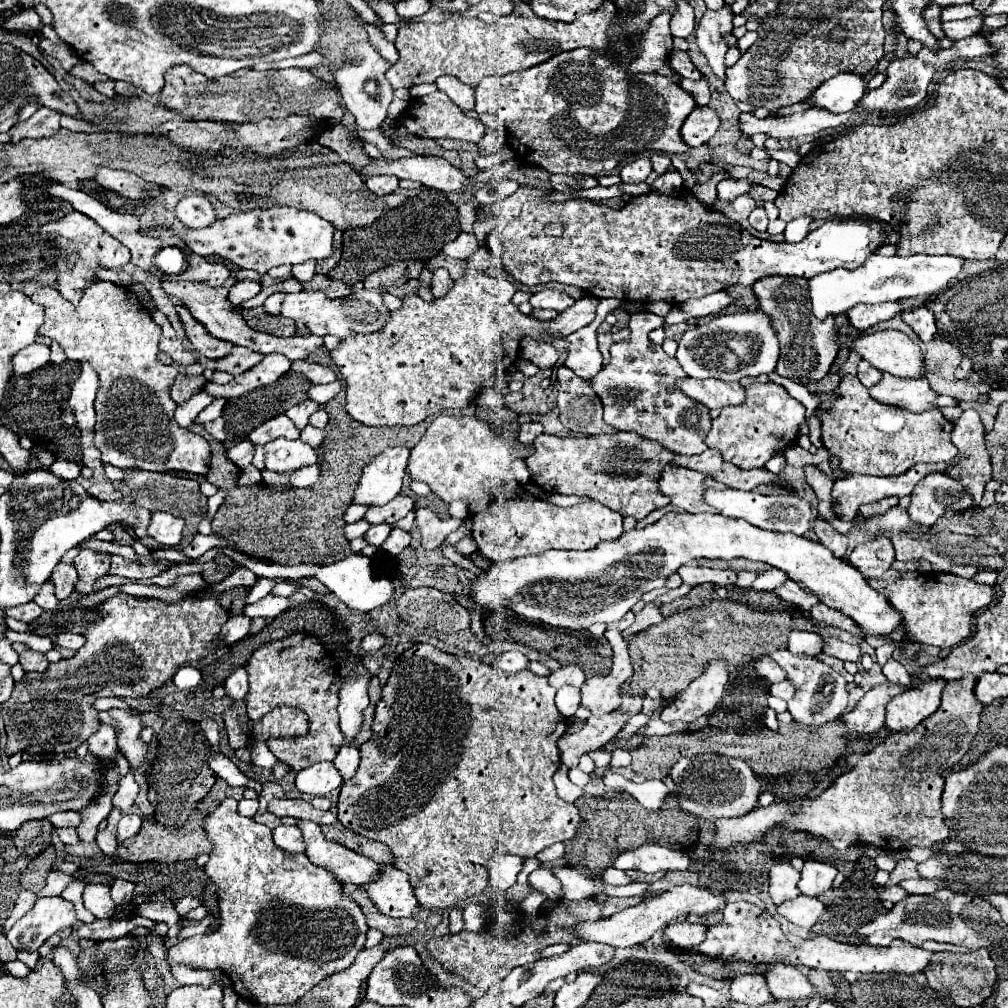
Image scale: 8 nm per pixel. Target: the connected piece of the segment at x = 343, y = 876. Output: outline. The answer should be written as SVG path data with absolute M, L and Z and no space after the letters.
M298 820L298 828L304 834L306 856L316 866L330 870L342 884L368 884L380 878L380 864L356 854L354 850L340 846L338 842L330 842L322 836L320 826L310 820Z

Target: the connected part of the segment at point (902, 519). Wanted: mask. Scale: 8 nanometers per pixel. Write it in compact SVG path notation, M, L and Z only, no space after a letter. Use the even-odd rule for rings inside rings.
M894 506L884 516L874 516L868 520L858 520L858 524L866 530L870 536L888 536L894 542L896 548L896 560L910 562L910 560L928 560L936 572L948 572L962 578L972 578L980 570L1000 570L1004 566L1002 556L998 556L996 548L986 546L976 536L964 536L964 534L952 534L952 532L936 532L932 528L920 528L914 526L908 518L908 512L900 506Z

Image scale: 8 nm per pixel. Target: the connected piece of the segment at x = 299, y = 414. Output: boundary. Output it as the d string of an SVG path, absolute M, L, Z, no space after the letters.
M306 400L306 402L296 404L296 406L292 406L290 410L286 410L286 416L302 430L302 428L308 424L310 414L314 414L318 408L320 408L320 406L318 406L314 400Z

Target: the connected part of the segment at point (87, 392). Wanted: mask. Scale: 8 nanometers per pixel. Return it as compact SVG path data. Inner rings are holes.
M82 362L80 378L74 382L70 392L70 408L76 414L76 422L80 430L92 430L94 428L94 398L100 388L100 380L96 378L96 370L88 366L88 362Z

